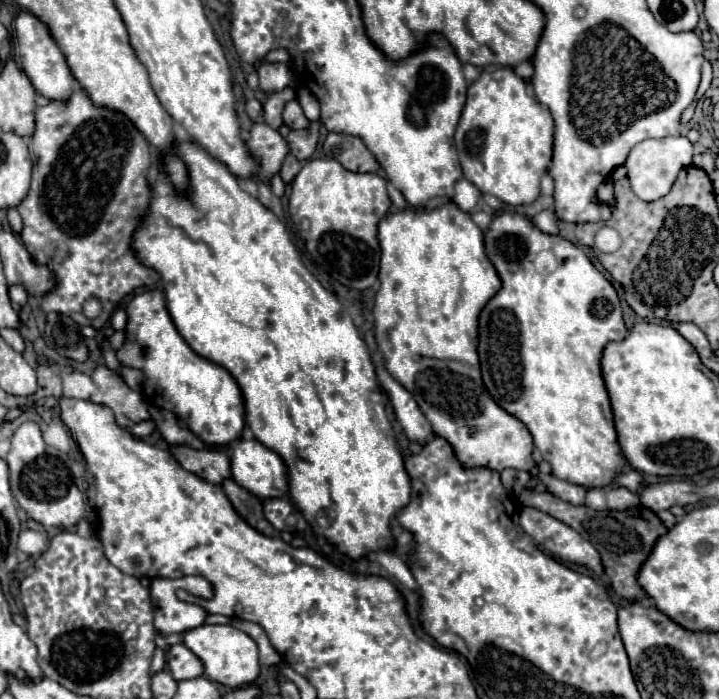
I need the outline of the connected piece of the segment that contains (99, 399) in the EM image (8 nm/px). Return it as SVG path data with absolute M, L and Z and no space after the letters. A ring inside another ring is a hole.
M97 365L91 379L95 385L91 401L111 407L121 427L129 427L131 423L139 423L151 417L143 403L143 397L127 387L119 371L109 369L107 365Z

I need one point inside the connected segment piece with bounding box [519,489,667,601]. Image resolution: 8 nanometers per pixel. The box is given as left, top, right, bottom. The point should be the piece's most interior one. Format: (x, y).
(624, 538)

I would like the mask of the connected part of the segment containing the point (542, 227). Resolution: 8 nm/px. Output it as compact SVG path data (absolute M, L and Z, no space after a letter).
M545 209L539 215L535 215L533 225L539 231L545 231L545 233L557 233L557 217L555 217L555 213L551 209Z

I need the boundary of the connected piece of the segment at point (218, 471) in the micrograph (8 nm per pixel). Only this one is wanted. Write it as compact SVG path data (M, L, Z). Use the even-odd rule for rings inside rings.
M171 445L173 457L187 471L219 485L223 479L231 477L229 455L223 449L191 449L189 445Z

